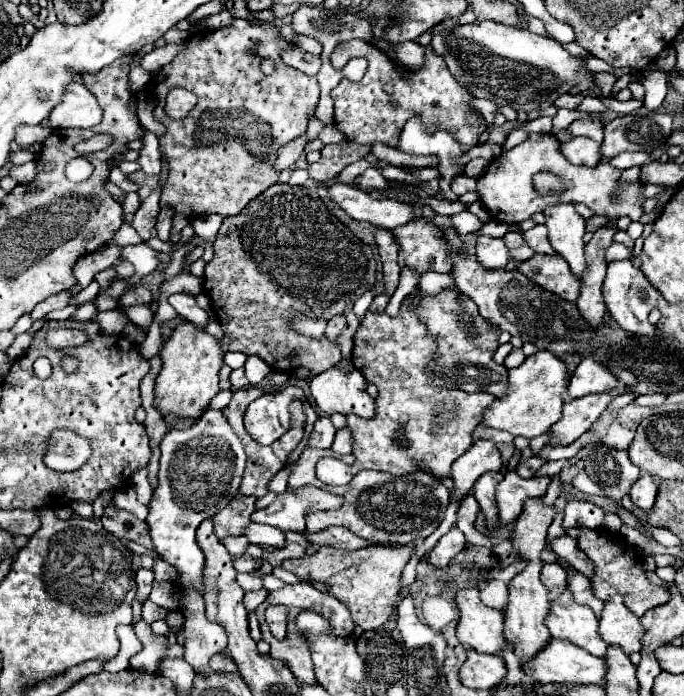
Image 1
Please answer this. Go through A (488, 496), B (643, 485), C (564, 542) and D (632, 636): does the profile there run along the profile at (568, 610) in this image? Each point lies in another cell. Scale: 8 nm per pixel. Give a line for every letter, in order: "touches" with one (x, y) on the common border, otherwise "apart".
A: apart
B: apart
C: apart
D: touches (600, 634)

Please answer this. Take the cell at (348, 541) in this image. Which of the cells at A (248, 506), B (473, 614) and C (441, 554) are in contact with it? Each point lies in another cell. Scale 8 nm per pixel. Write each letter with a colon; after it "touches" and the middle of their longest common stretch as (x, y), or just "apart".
A: apart
B: apart
C: apart

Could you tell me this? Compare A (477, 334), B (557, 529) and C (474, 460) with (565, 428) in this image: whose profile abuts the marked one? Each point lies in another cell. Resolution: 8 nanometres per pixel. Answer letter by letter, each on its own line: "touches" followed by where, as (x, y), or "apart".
A: apart
B: apart
C: apart

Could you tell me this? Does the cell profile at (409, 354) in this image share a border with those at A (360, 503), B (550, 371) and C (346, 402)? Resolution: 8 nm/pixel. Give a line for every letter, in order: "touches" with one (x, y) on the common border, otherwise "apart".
A: touches (403, 474)
B: touches (486, 408)
C: touches (363, 416)

